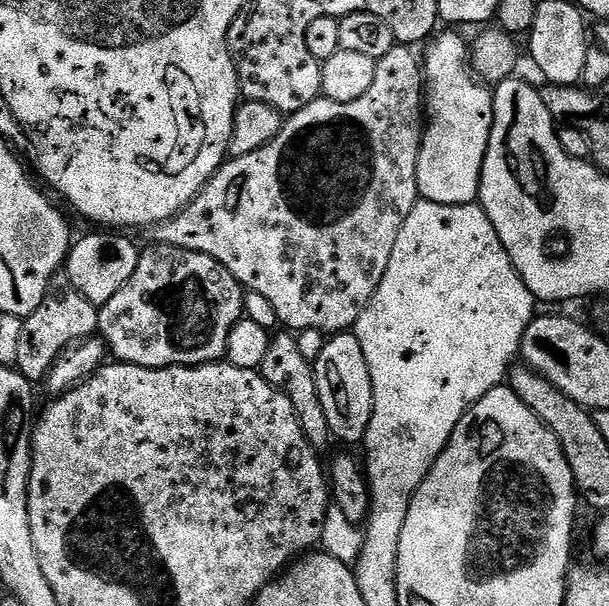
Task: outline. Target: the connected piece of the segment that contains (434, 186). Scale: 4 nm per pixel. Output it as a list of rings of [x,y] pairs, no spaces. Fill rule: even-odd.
[[[447,31],[444,35],[439,33],[426,44],[425,50],[427,50],[427,59],[425,55],[421,63],[425,76],[425,126],[423,128],[423,144],[419,150],[419,160],[417,161],[417,185],[419,186],[419,193],[426,202],[436,203],[437,205],[465,205],[466,203],[474,203],[479,198],[479,182],[481,181],[481,173],[483,172],[483,162],[485,161],[487,146],[489,145],[489,133],[493,129],[495,100],[492,92],[480,82],[475,72],[471,69],[467,39],[466,41],[463,40],[455,31]]]

